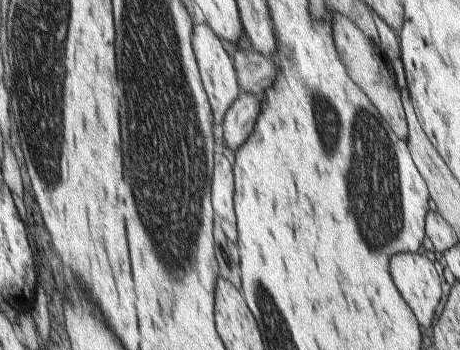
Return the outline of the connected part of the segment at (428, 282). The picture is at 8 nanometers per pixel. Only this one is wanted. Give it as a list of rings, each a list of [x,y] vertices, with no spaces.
[[[402,252],[392,256],[391,276],[396,277],[404,301],[416,309],[421,327],[430,327],[434,309],[440,301],[440,282],[430,259],[417,253]]]

